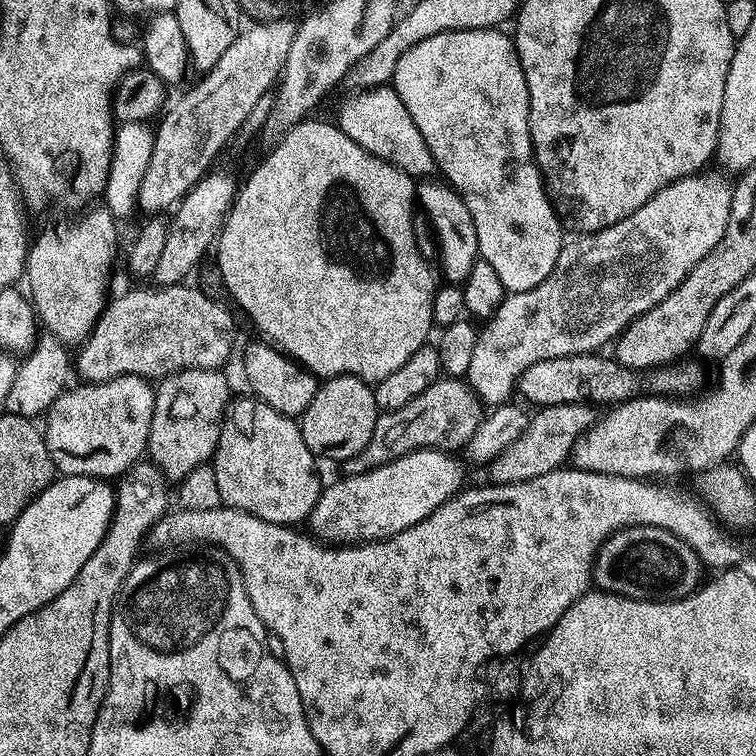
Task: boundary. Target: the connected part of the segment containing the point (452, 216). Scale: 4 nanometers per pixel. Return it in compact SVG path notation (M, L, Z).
M424 178L424 179L421 179L419 183L416 184L415 203L418 205L419 211L421 208L421 210L424 211L426 215L428 215L428 219L426 220L427 220L427 223L431 227L431 232L433 236L435 237L435 251L438 253L438 261L440 260L440 268L438 264L439 275L443 277L443 279L447 281L447 283L463 285L465 278L467 278L468 275L470 274L470 270L474 270L474 262L477 260L480 254L480 251L478 250L478 233L475 232L474 230L474 218L470 218L470 210L466 210L466 202L462 202L462 198L457 192L455 192L451 184L445 182L443 179Z

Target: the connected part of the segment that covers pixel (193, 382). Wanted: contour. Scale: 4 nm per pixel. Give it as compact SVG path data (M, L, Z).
M187 368L163 377L155 385L146 456L165 481L178 482L216 455L218 434L228 406L228 380L215 368Z

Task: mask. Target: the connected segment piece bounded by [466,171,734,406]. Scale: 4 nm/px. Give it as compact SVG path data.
M705 171L703 174L695 176L687 176L678 182L667 184L665 188L658 190L658 194L654 194L654 198L650 198L650 202L646 202L638 210L634 210L634 214L630 214L630 218L622 218L622 222L618 222L606 230L586 232L569 239L558 254L558 262L554 262L554 270L550 270L548 277L538 286L534 286L534 290L513 292L505 295L503 302L498 306L498 310L492 316L489 316L487 320L483 321L482 327L477 331L474 354L470 357L466 383L480 397L481 404L495 406L509 403L517 391L521 374L530 366L534 366L534 362L542 362L546 358L581 356L587 352L599 353L603 349L600 348L603 344L611 345L628 325L632 324L642 314L646 314L646 310L658 306L658 302L662 302L662 298L666 298L666 294L673 292L686 279L688 272L694 270L694 266L698 266L698 262L702 262L702 258L706 258L718 246L718 242L722 242L722 234L726 234L726 226L730 222L733 185L730 180L728 184L727 178L729 179L729 177L727 175L724 175L724 177L719 176L716 172L707 172Z

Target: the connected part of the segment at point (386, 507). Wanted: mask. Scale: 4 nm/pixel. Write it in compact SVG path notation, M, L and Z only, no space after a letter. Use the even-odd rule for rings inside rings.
M420 448L394 462L386 462L386 466L339 478L321 491L306 519L311 535L333 546L347 546L353 542L385 540L410 530L410 526L434 514L442 502L465 487L465 465L452 456L455 455L448 450Z

